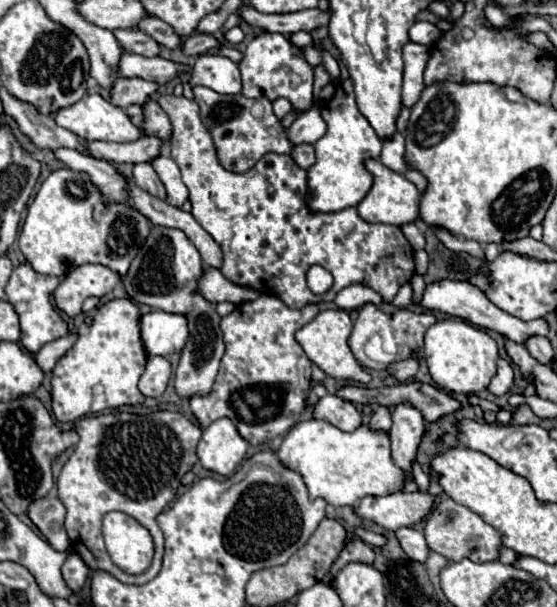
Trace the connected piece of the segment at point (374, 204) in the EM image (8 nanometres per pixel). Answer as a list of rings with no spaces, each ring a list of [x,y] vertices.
[[[367,159],[365,161],[365,169],[373,175],[373,187],[369,189],[369,193],[363,197],[363,201],[357,205],[359,215],[367,221],[367,223],[387,223],[387,225],[405,225],[405,223],[413,223],[419,217],[419,191],[417,187],[405,179],[403,175],[387,169],[381,161],[377,159]]]

